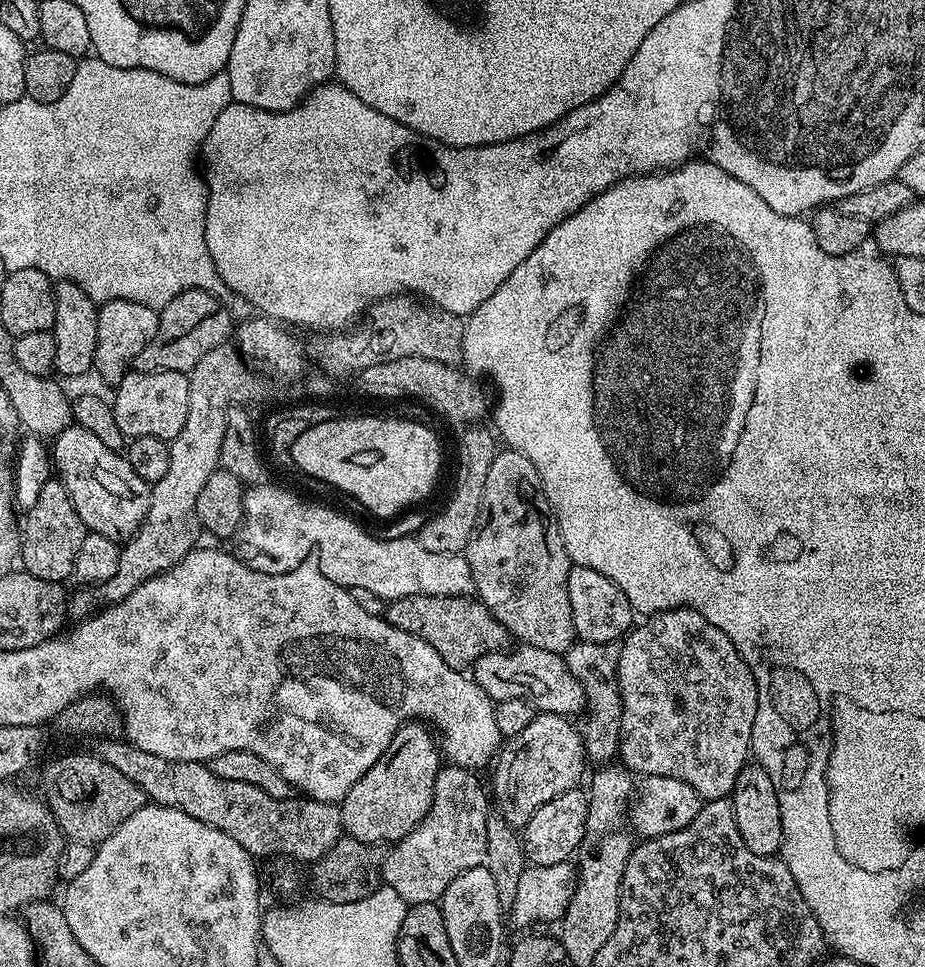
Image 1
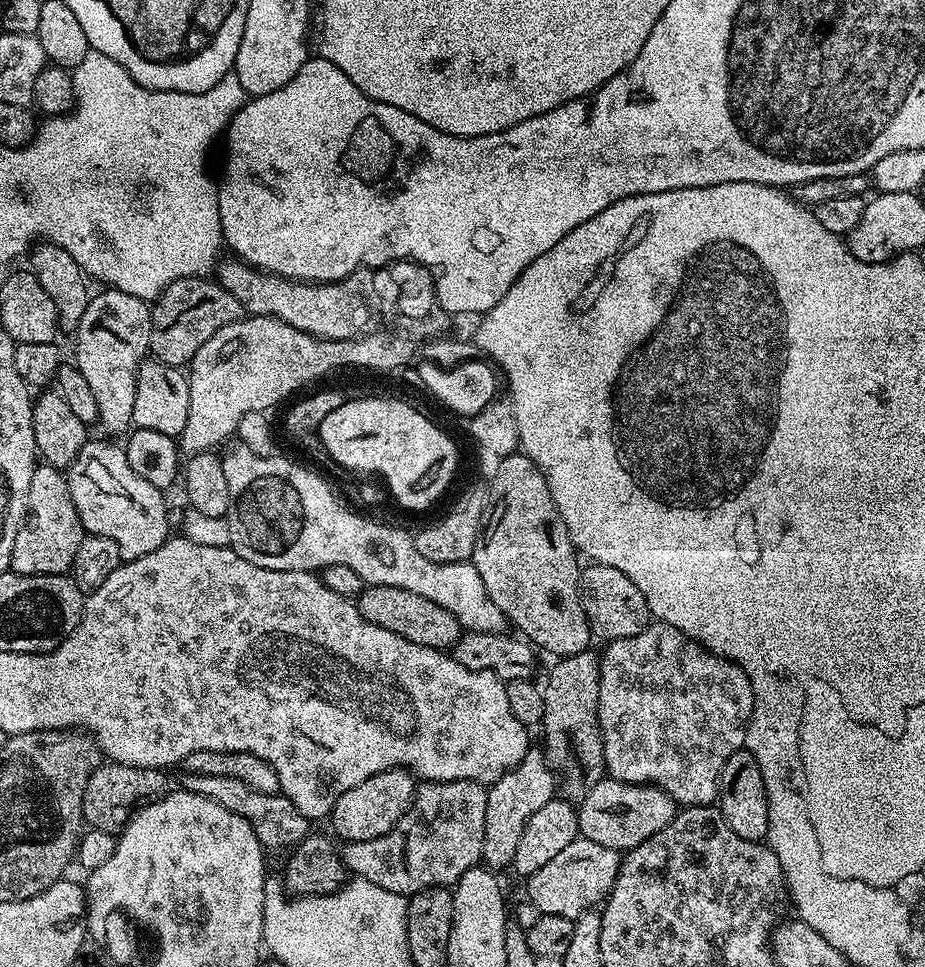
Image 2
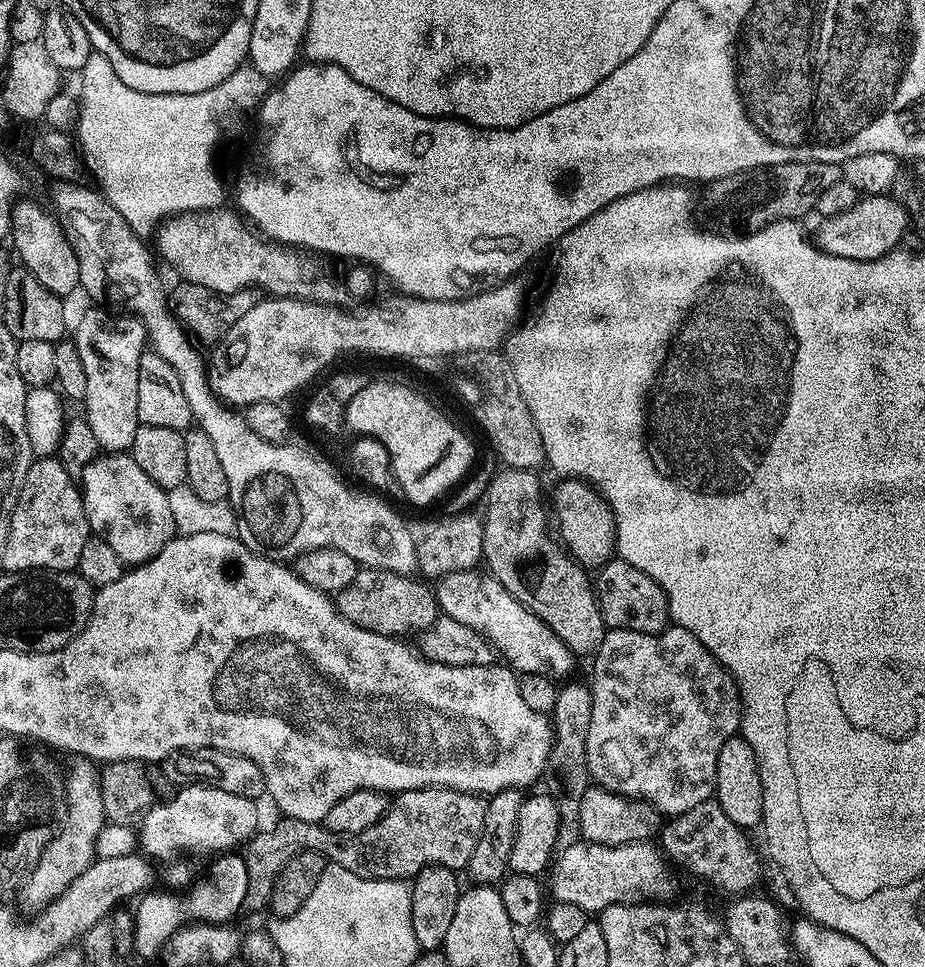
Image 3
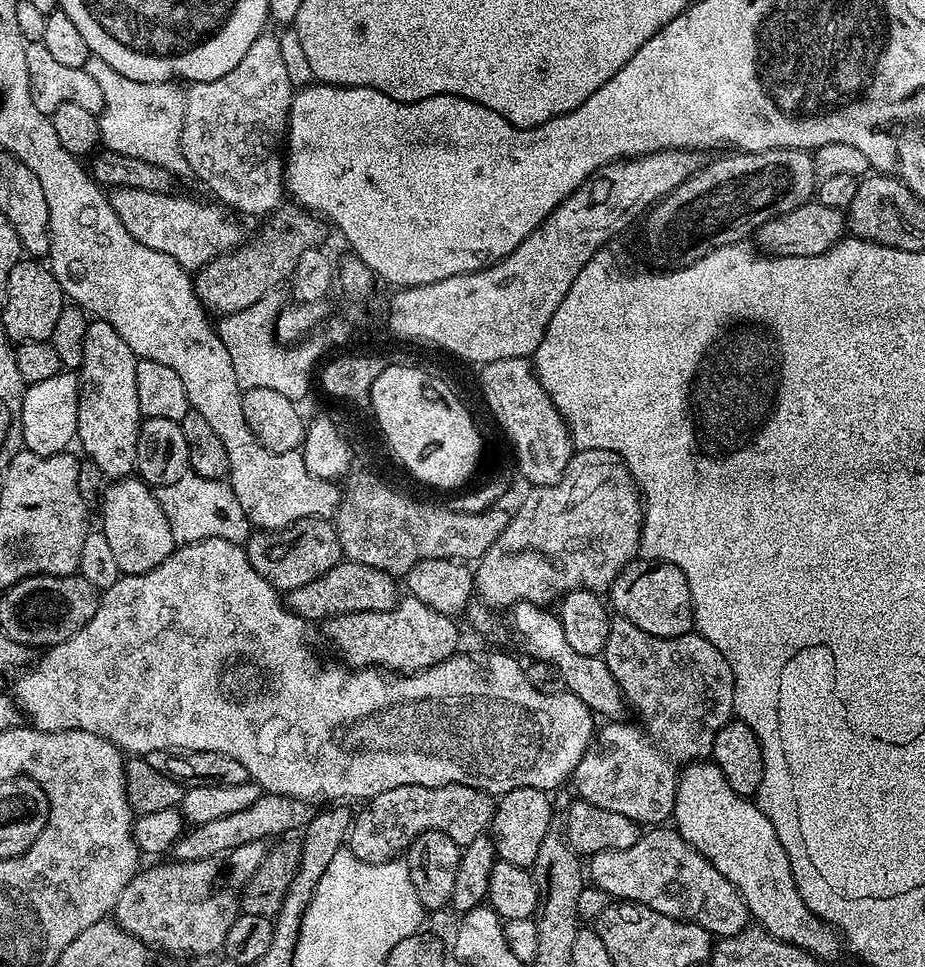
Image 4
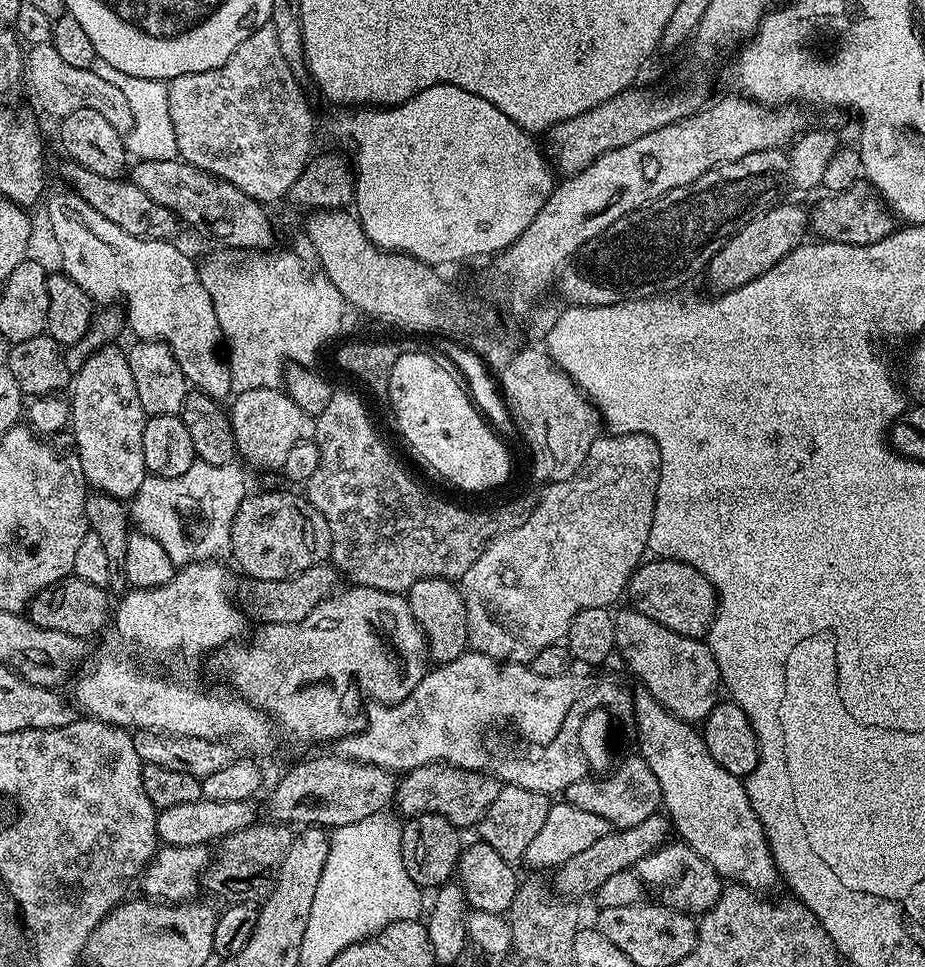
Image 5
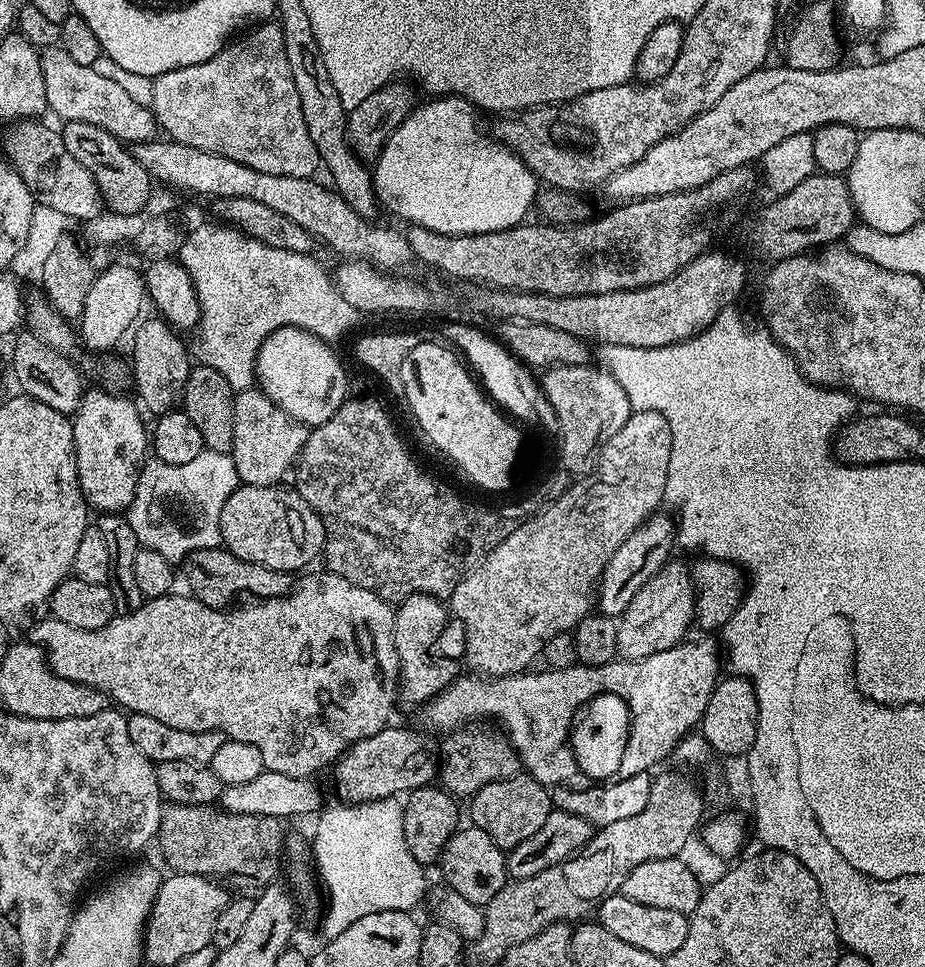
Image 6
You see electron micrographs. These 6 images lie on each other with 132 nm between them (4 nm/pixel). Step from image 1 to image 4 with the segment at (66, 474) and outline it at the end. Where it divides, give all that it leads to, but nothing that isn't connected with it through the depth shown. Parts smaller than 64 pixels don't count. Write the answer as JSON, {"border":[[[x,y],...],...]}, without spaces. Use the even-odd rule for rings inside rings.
{"border":[[[125,478],[111,481],[102,493],[98,511],[100,511],[101,518],[104,519],[102,531],[106,534],[106,542],[110,542],[114,559],[118,561],[118,570],[121,574],[125,576],[146,574],[150,570],[157,568],[162,562],[166,562],[168,555],[173,552],[174,541],[168,519],[160,504],[156,501],[153,489],[145,484],[143,480]]]}

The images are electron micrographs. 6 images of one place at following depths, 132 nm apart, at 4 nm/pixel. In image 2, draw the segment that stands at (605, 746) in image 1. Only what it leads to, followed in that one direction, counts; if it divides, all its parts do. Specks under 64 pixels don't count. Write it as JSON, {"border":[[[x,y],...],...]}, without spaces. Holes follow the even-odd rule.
{"border":[[[589,650],[582,654],[570,654],[561,656],[556,664],[548,672],[548,681],[543,681],[544,694],[544,748],[542,755],[548,762],[548,767],[558,777],[558,788],[569,801],[579,802],[584,795],[594,786],[598,786],[600,780],[605,779],[604,743],[600,733],[600,719],[598,718],[598,686],[600,685],[600,658],[595,651]]]}

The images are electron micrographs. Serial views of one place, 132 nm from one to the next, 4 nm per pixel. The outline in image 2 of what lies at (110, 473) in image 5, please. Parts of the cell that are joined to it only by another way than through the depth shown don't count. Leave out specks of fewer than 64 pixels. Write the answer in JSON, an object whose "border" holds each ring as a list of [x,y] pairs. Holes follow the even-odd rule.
{"border":[[[105,287],[91,297],[86,306],[86,314],[82,314],[82,322],[78,322],[74,333],[76,339],[76,359],[74,365],[86,378],[95,401],[98,402],[98,424],[108,432],[127,433],[133,427],[134,390],[136,375],[142,361],[149,355],[150,334],[152,333],[152,309],[149,301],[139,300],[117,288]]]}

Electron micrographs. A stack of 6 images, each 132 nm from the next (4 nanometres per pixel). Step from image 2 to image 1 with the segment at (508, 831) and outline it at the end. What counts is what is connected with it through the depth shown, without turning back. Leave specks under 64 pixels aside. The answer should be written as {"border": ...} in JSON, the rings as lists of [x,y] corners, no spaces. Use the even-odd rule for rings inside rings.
{"border":[[[549,712],[533,715],[530,726],[526,726],[522,734],[511,737],[495,757],[496,773],[492,776],[490,796],[494,801],[495,811],[512,828],[523,829],[524,825],[530,822],[532,815],[542,806],[546,806],[546,802],[550,802],[558,794],[568,792],[581,783],[580,775],[584,772],[584,764],[586,765],[584,740],[580,737],[579,727],[575,723],[572,725],[572,722],[569,717]]]}

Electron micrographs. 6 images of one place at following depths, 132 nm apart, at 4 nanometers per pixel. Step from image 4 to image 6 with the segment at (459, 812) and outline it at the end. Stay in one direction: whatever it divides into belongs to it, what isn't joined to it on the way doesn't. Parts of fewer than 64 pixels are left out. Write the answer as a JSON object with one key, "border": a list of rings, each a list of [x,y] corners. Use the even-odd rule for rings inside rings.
{"border":[[[461,726],[447,733],[443,740],[442,751],[438,756],[438,784],[445,792],[450,792],[457,798],[470,798],[482,790],[482,786],[508,780],[521,771],[519,754],[507,735],[495,727]]]}

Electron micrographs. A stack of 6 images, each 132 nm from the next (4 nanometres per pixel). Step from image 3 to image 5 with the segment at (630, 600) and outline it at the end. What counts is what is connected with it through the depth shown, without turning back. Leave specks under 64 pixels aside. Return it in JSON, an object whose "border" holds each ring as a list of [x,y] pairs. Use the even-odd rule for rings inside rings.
{"border":[[[652,558],[641,563],[628,580],[626,596],[632,599],[631,607],[635,611],[643,612],[654,622],[666,626],[666,630],[674,630],[674,634],[707,637],[708,628],[716,617],[718,601],[714,586],[686,562]]]}

